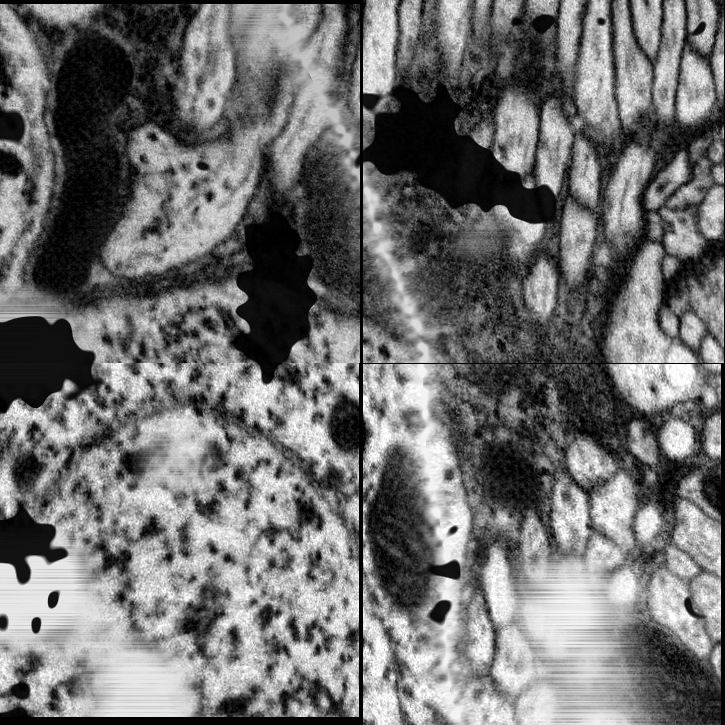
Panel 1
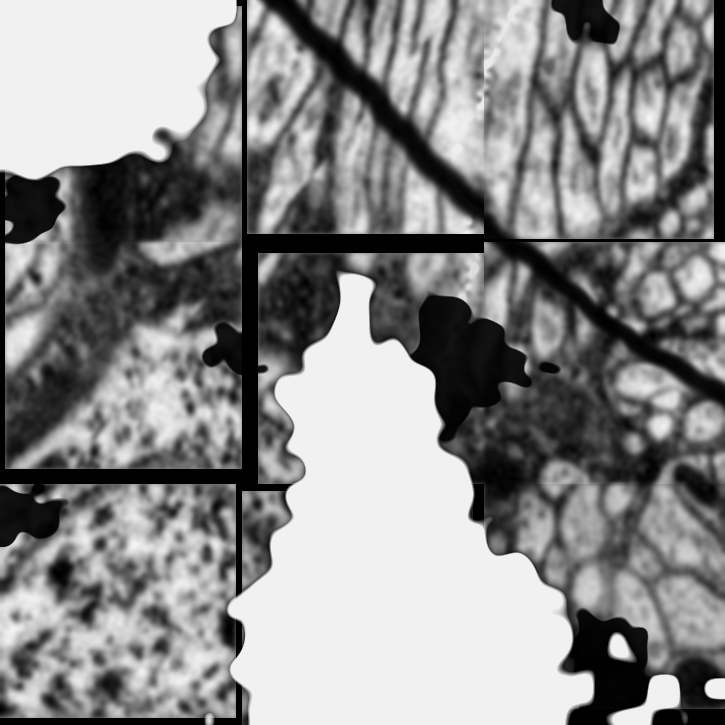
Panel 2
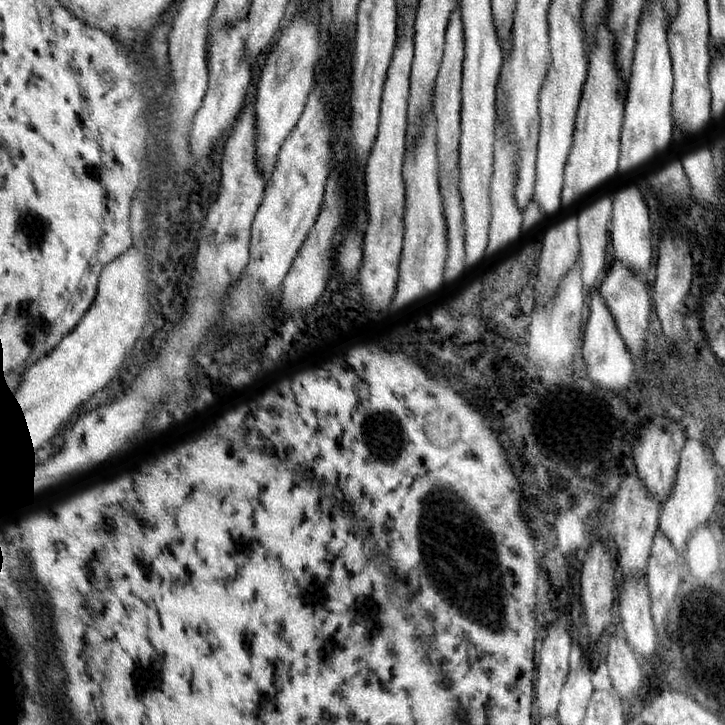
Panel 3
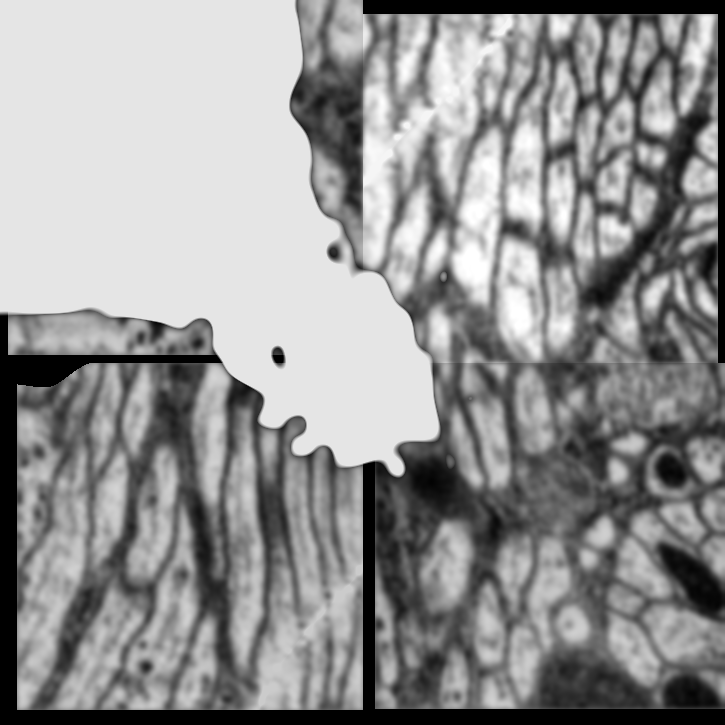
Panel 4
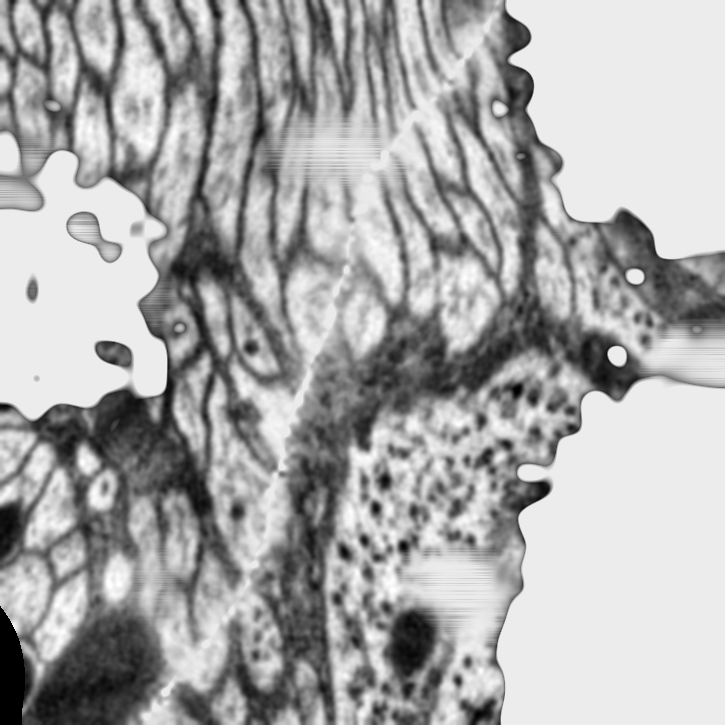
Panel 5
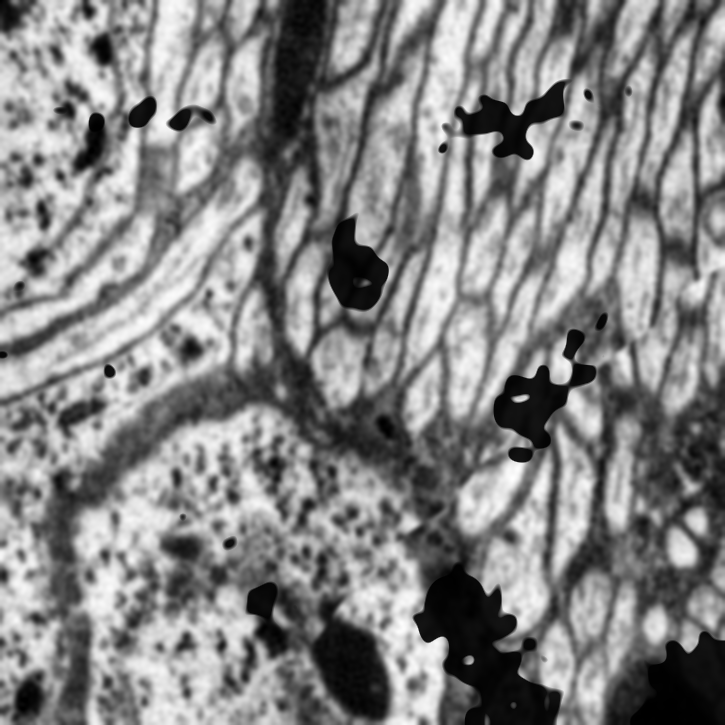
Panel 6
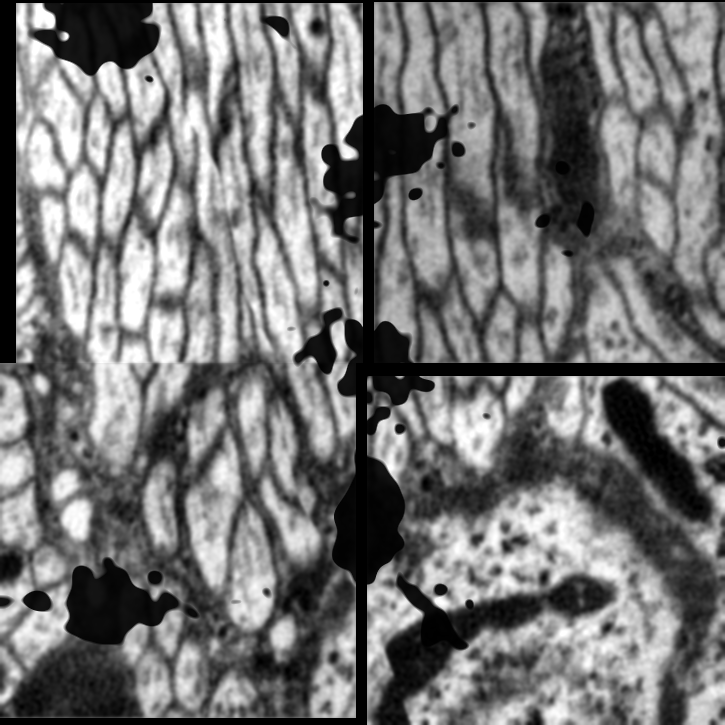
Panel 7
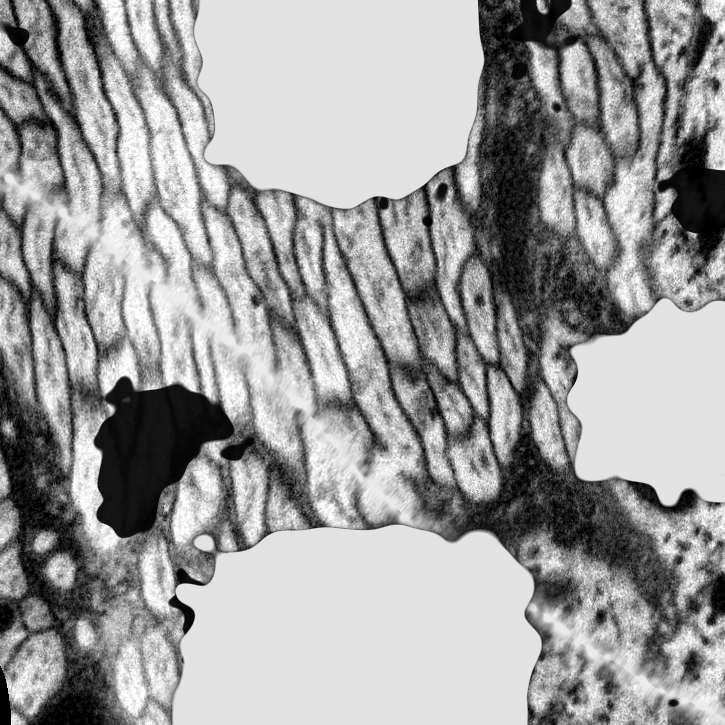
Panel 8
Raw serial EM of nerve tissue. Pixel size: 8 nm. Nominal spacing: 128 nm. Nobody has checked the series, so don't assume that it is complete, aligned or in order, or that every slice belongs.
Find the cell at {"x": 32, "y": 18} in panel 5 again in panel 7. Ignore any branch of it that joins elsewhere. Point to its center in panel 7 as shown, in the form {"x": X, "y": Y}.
{"x": 99, "y": 129}

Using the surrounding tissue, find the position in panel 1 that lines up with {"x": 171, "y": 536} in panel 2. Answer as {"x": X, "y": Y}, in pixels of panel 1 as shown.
{"x": 205, "y": 489}

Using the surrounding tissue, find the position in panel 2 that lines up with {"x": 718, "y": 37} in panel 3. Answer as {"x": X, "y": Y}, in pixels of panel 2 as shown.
{"x": 585, "y": 69}

